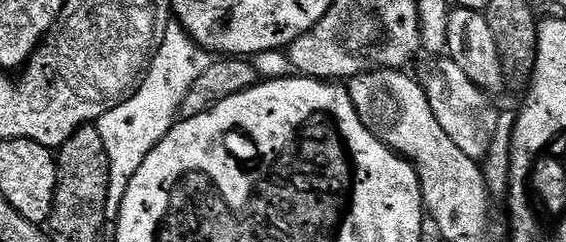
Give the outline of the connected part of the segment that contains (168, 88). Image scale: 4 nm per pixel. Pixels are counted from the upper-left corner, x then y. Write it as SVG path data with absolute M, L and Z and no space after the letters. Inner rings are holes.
M179 33L176 39L170 39L160 42L135 94L117 105L117 109L109 109L109 113L97 121L109 159L109 197L105 217L111 225L119 222L119 206L129 189L129 181L133 181L137 169L141 169L145 157L149 157L151 150L175 126L185 97L189 89L193 89L193 81L197 81L213 61L212 52L200 47L190 35Z

